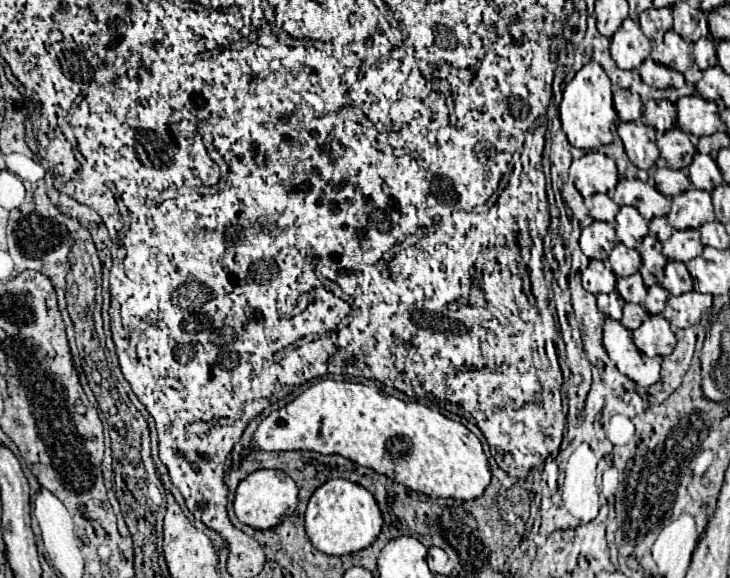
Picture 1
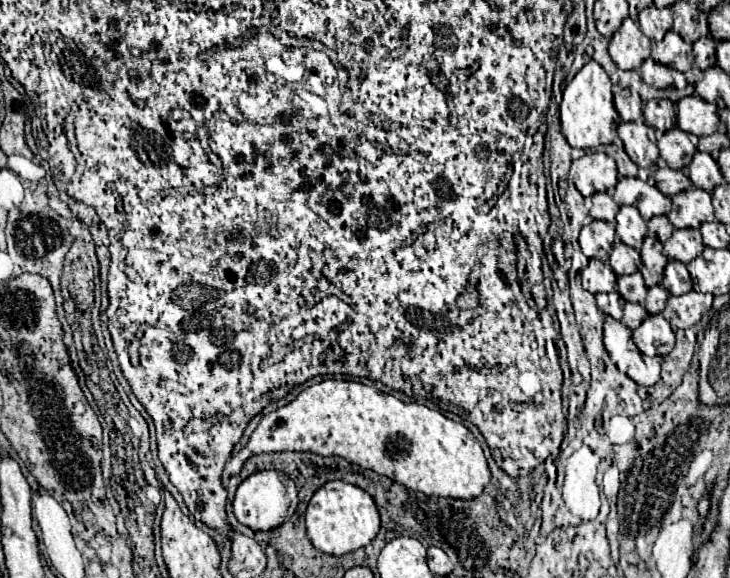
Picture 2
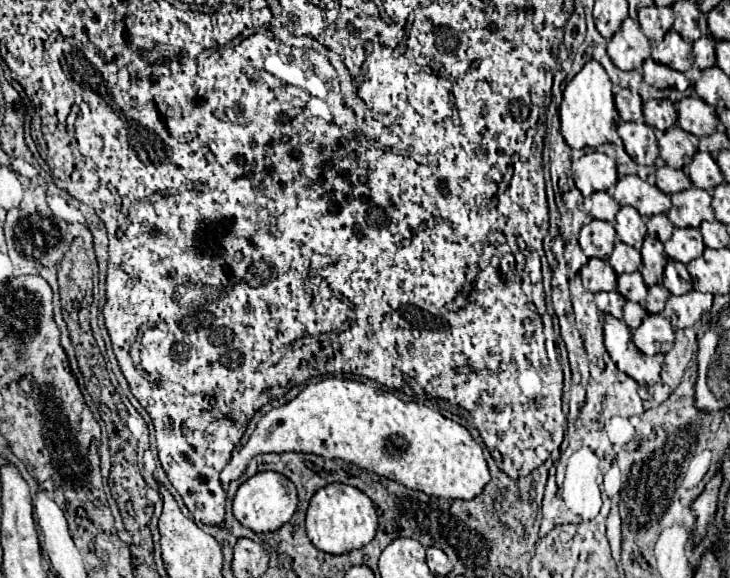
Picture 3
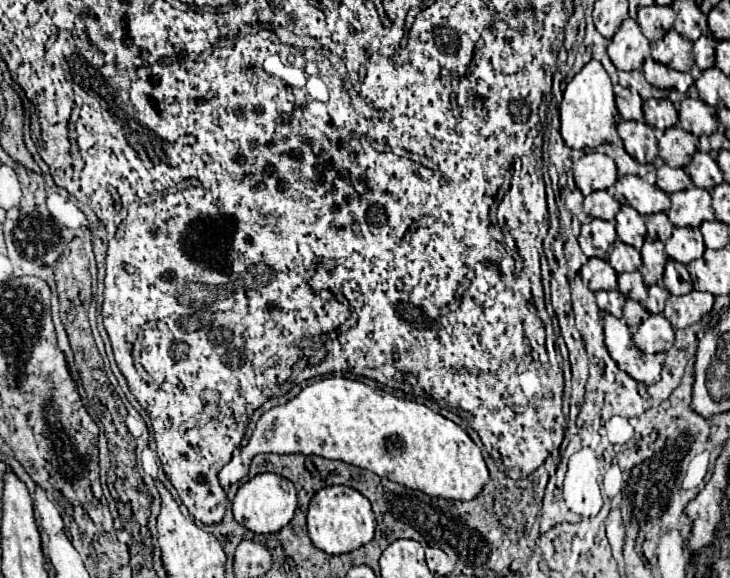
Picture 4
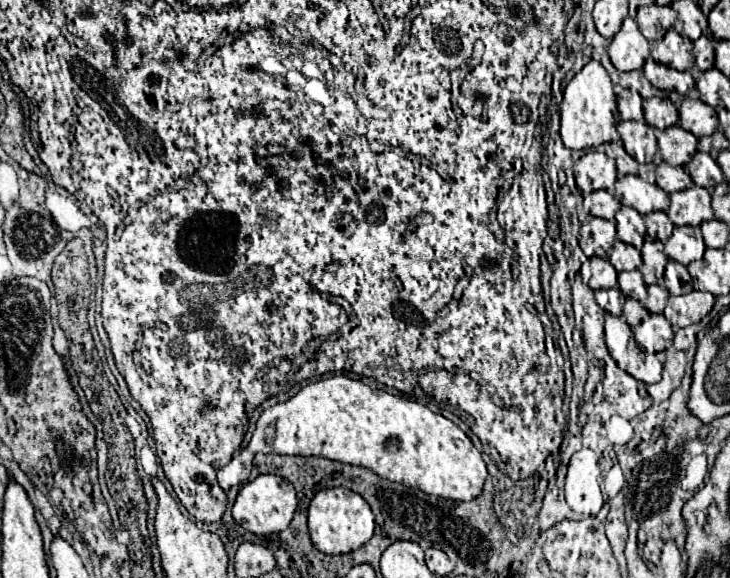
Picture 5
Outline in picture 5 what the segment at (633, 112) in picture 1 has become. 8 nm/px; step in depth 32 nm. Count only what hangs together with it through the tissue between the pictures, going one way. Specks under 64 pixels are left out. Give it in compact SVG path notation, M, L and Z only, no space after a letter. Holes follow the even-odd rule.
M620 90L616 96L616 104L618 104L618 112L622 116L622 120L644 120L643 98L640 98L638 92L634 90Z

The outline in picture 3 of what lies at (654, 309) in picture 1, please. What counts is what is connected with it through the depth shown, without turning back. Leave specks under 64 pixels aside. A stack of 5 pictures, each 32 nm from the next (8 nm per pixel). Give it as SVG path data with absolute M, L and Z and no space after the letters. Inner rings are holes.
M652 286L648 288L648 298L646 298L646 310L650 314L660 314L664 310L664 304L668 300L668 290L664 286Z

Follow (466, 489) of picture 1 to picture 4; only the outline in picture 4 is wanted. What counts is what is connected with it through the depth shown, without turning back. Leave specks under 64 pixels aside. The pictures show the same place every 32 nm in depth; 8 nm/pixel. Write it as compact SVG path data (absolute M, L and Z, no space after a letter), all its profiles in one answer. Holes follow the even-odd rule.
M338 376L312 382L306 388L302 388L302 392L290 402L264 412L248 444L238 454L234 454L232 460L220 470L218 476L220 476L222 488L228 490L232 482L242 480L248 474L250 460L256 454L268 454L268 452L306 454L306 456L316 454L330 460L344 460L348 464L366 468L392 482L404 484L406 488L422 490L428 496L440 496L440 498L452 498L452 500L476 498L490 478L480 448L474 444L474 440L468 436L468 432L462 426L432 412L424 404L402 400L402 398L392 396L390 392L384 392L382 388L368 386L360 380L338 378Z

